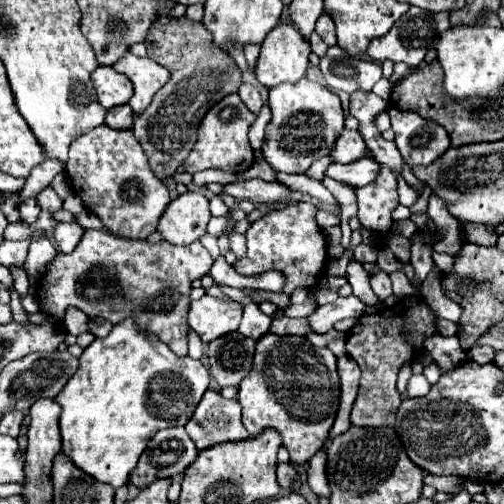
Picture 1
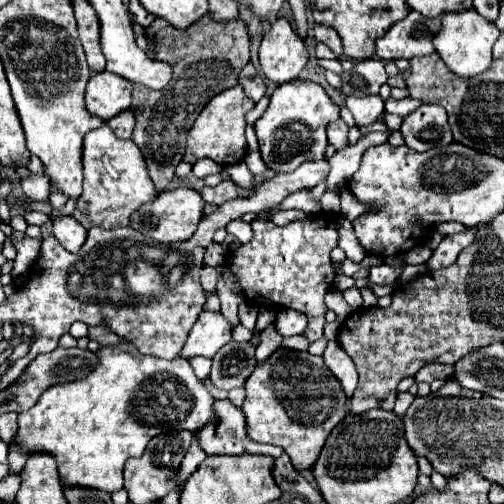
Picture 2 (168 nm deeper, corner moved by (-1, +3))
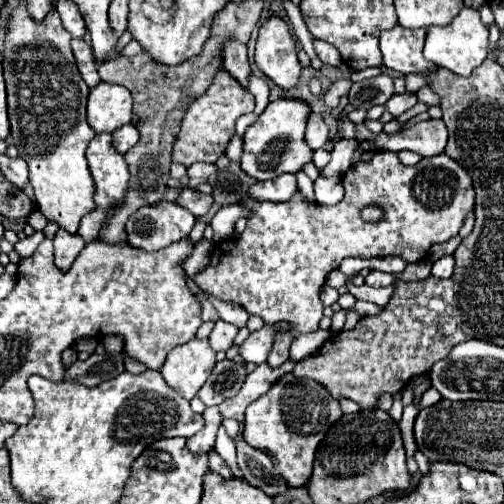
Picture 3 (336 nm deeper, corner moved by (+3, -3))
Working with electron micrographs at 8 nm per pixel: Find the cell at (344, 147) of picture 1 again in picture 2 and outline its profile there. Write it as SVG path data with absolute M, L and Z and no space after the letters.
M339 118L335 122L331 122L327 126L327 138L329 138L329 144L333 144L337 150L343 150L345 148L345 142L347 142L347 124Z

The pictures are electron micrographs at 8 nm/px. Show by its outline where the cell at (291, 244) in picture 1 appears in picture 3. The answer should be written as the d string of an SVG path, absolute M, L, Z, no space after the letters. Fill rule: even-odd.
M377 152L369 162L353 164L345 176L345 198L337 206L321 206L321 204L305 204L303 196L297 192L287 202L253 202L249 198L241 198L239 202L249 206L253 214L247 218L247 228L239 238L223 240L213 246L209 266L193 276L199 288L213 294L219 300L227 300L243 306L249 314L261 316L267 324L289 320L293 328L281 336L269 354L269 364L279 366L289 358L291 342L301 334L311 334L319 330L319 320L323 318L323 304L319 300L321 286L325 284L331 270L339 266L339 262L347 256L357 258L381 258L381 256L401 256L405 262L419 262L427 256L429 248L437 242L445 242L461 230L469 212L475 210L475 190L473 180L459 162L453 162L445 152L423 158L415 166L405 166L399 162L395 152ZM365 204L379 204L385 210L385 218L377 224L363 222L359 212Z

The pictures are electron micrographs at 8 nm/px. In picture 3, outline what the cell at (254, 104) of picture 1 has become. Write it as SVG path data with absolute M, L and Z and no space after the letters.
M227 42L225 44L225 70L243 86L249 86L251 66L247 60L247 46L239 42Z

